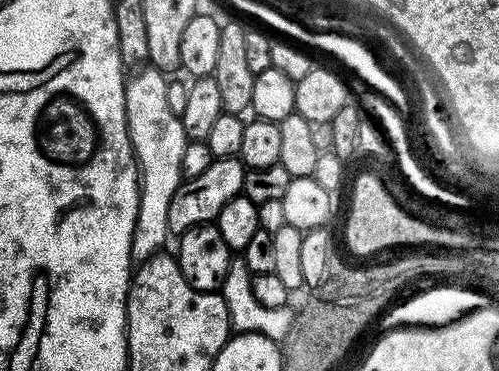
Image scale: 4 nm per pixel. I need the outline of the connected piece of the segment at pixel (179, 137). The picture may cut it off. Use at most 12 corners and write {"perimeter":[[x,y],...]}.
{"perimeter":[[151,65],[126,80],[126,124],[140,172],[130,250],[165,248],[168,205],[188,146]]}

